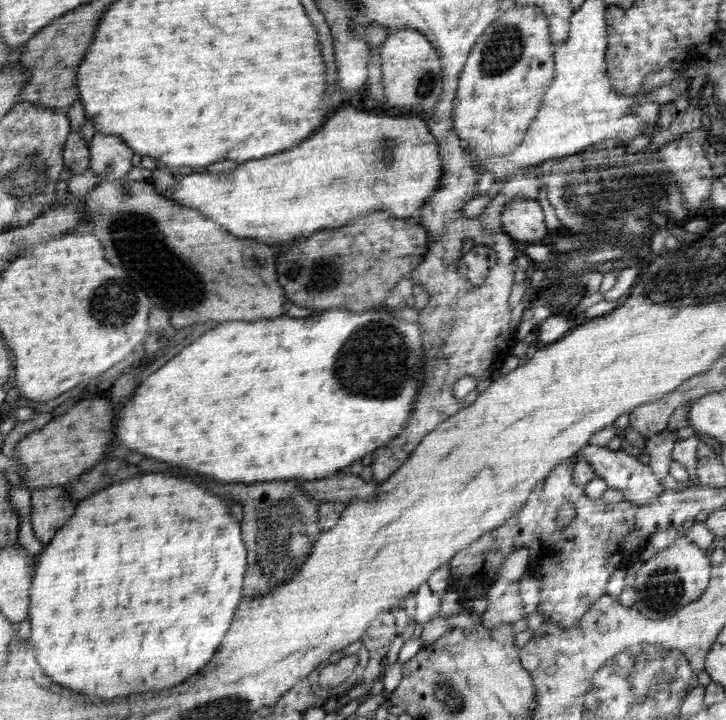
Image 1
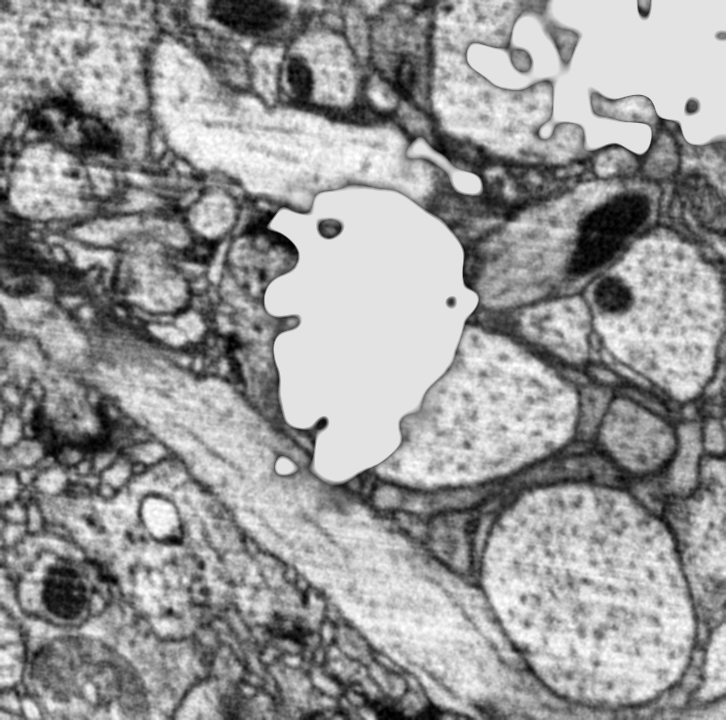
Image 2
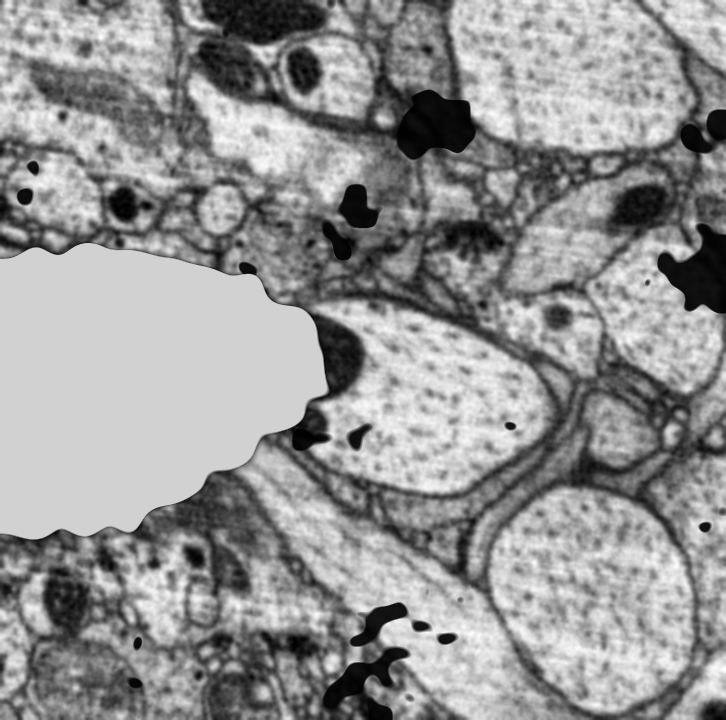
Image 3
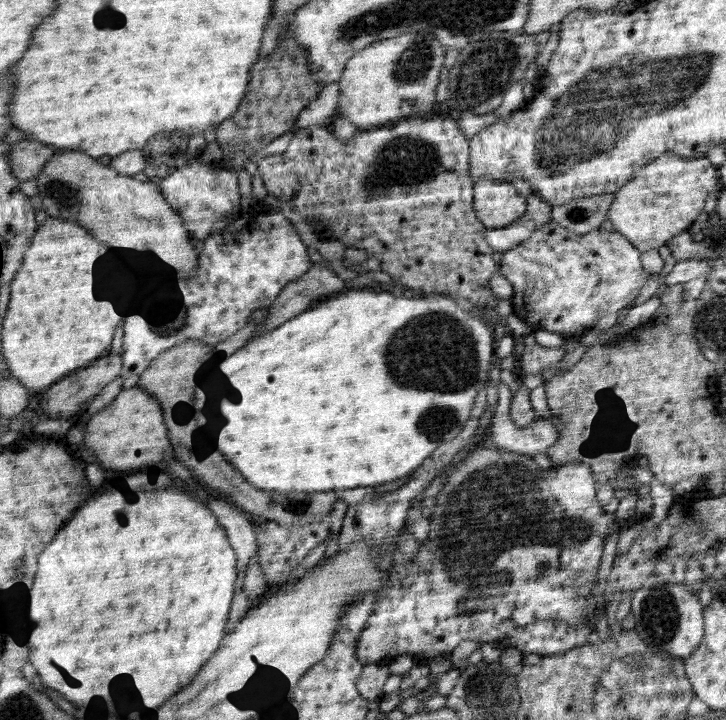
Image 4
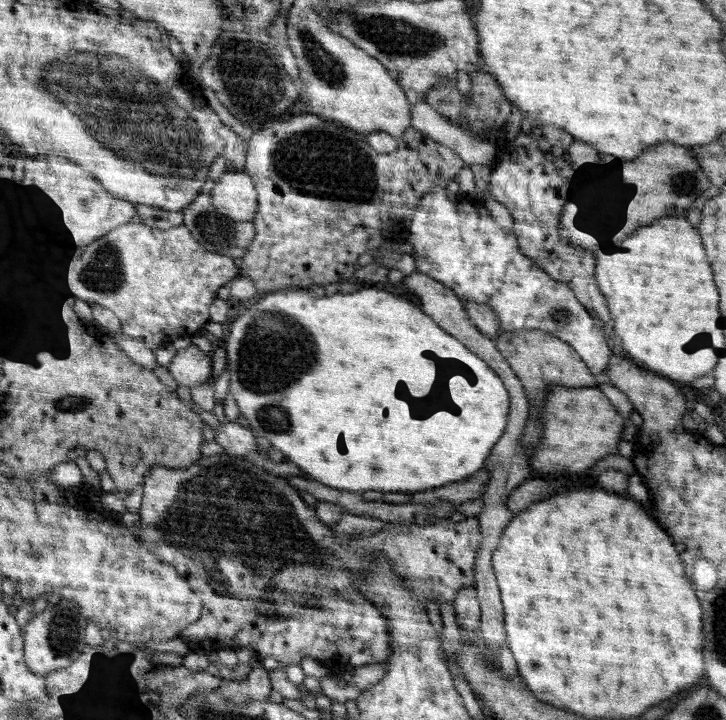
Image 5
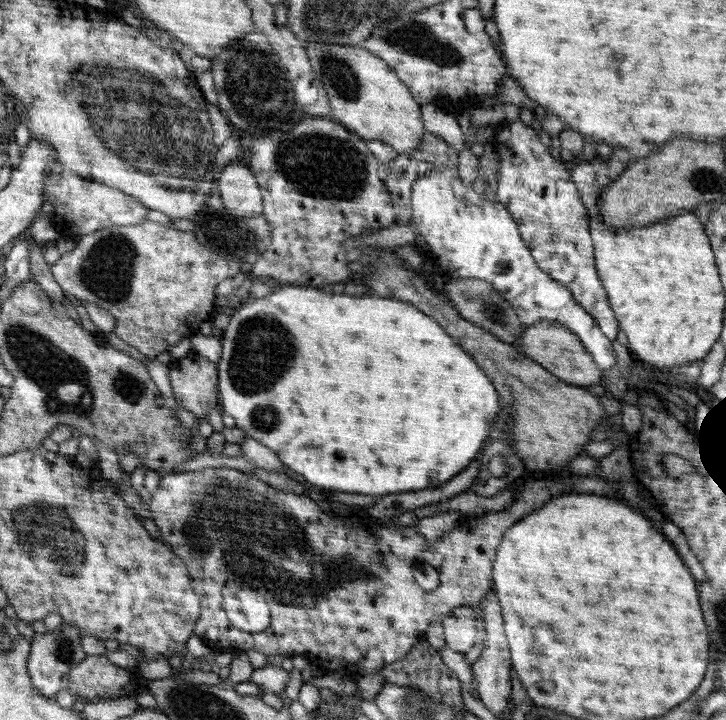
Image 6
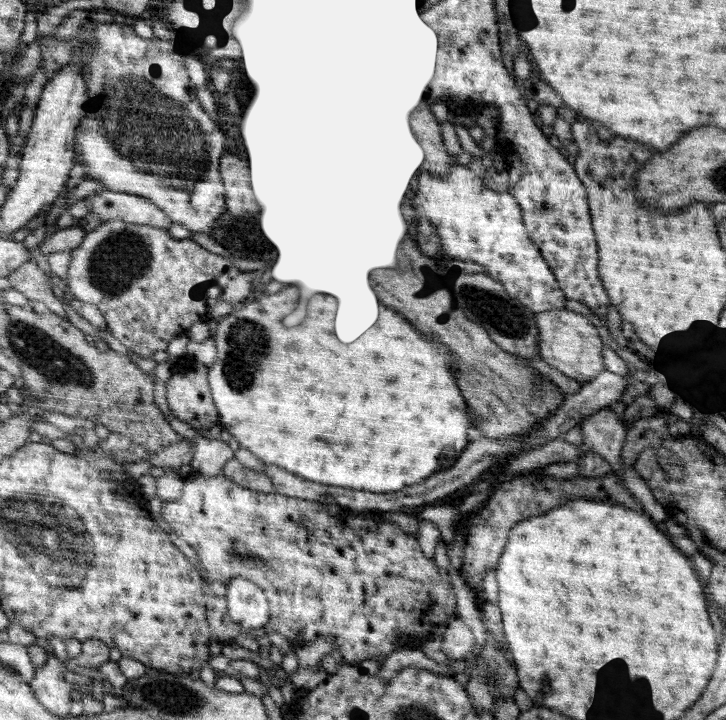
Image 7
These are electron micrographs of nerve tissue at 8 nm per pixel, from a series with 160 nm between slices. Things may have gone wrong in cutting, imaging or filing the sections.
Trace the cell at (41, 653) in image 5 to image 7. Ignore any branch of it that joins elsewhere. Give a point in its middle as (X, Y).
(49, 687)

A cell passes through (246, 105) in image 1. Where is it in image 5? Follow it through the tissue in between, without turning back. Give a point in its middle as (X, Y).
(592, 27)

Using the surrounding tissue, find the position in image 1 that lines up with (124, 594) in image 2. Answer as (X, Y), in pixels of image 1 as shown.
(601, 594)

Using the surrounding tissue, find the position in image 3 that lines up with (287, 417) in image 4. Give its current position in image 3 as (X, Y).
(438, 417)

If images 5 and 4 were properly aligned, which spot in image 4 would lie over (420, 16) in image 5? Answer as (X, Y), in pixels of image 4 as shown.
(305, 16)

